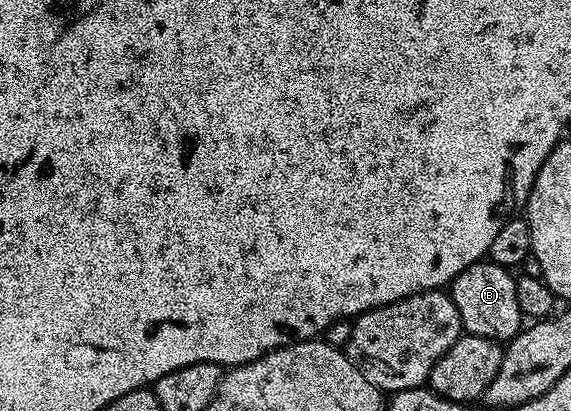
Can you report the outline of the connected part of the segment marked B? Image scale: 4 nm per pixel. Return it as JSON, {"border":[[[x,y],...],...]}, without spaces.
{"border":[[[482,260],[468,266],[451,283],[451,297],[455,308],[459,308],[462,331],[498,344],[509,343],[523,329],[523,315],[516,291],[517,279],[506,267],[492,260]]]}

